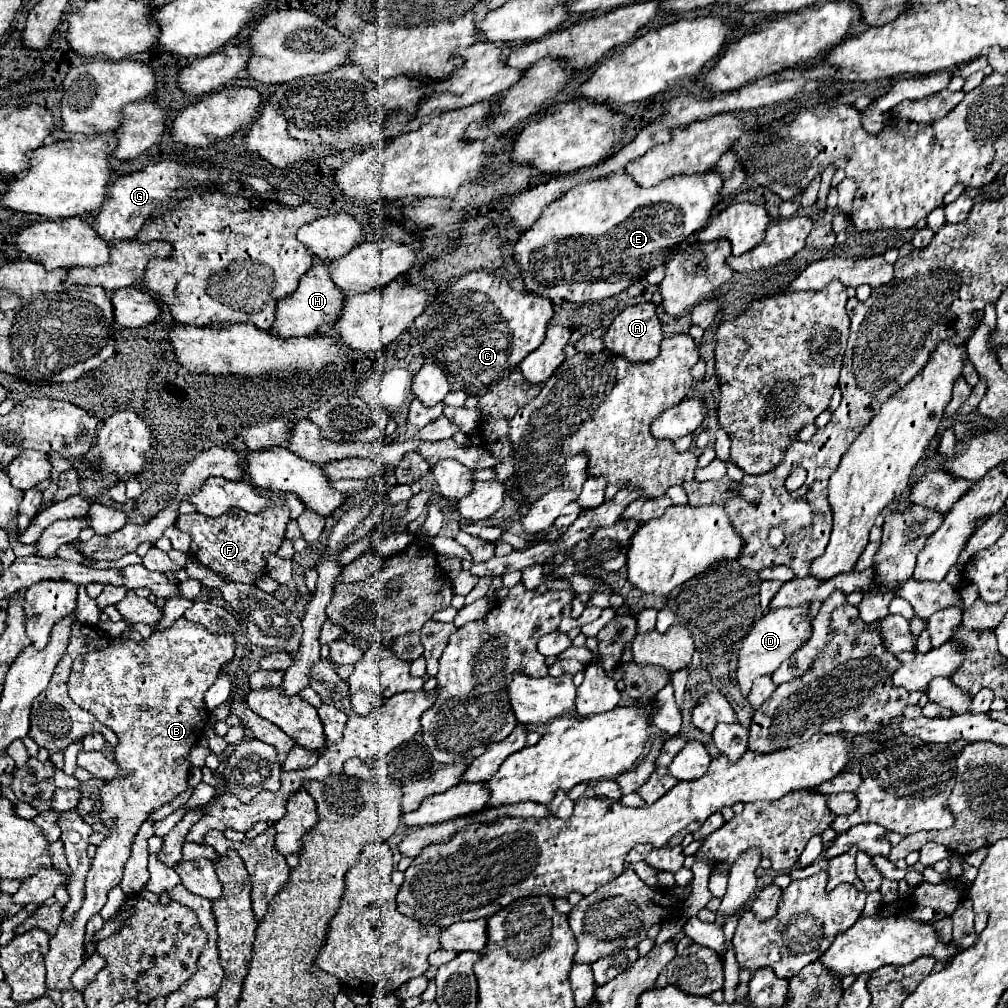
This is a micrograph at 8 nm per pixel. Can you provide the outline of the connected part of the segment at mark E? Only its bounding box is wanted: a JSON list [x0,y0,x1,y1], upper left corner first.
[514,170,724,302]

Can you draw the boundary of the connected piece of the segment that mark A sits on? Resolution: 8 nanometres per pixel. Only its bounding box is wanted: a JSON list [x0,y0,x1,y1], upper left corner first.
[604,302,660,362]

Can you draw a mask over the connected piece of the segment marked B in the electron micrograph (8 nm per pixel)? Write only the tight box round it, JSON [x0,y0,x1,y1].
[44,618,236,990]

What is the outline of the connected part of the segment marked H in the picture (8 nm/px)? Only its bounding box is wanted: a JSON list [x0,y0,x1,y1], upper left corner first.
[270,258,344,338]

